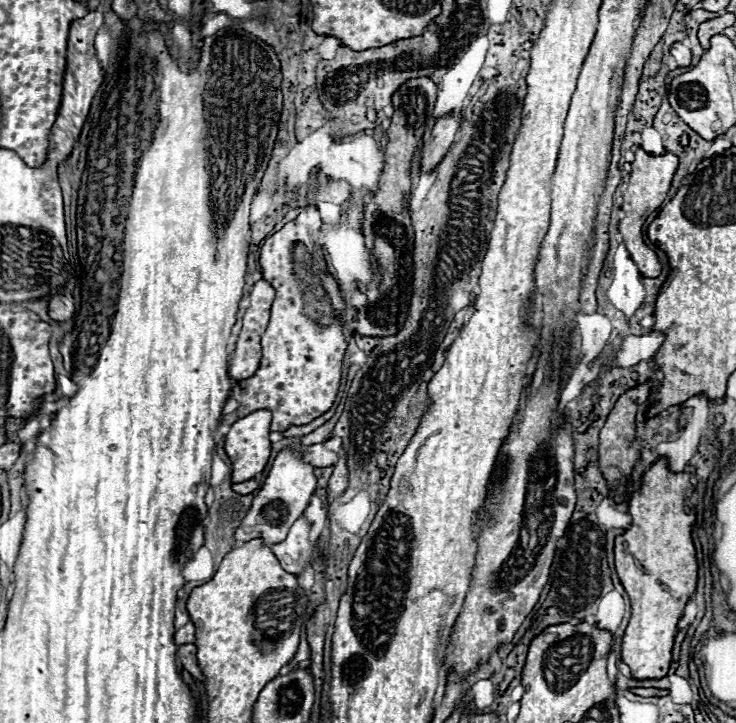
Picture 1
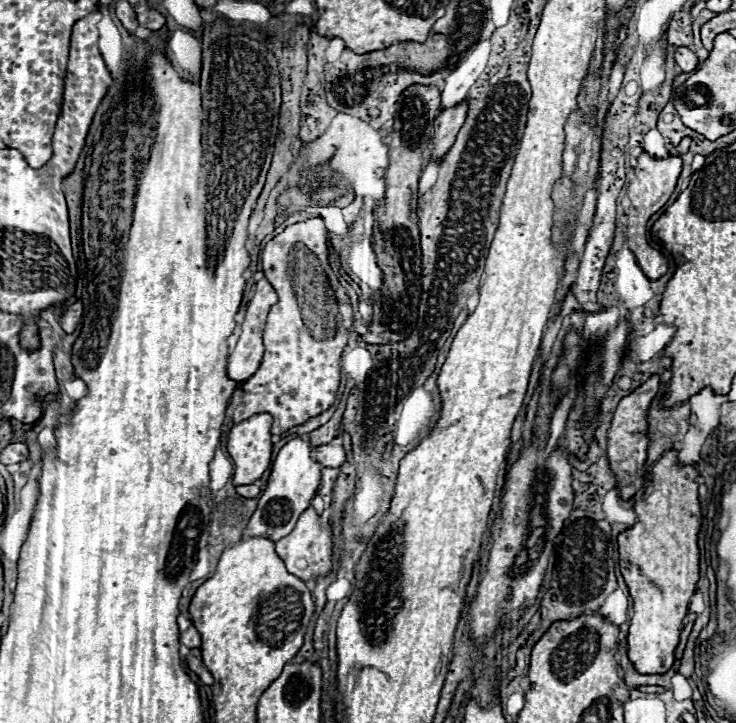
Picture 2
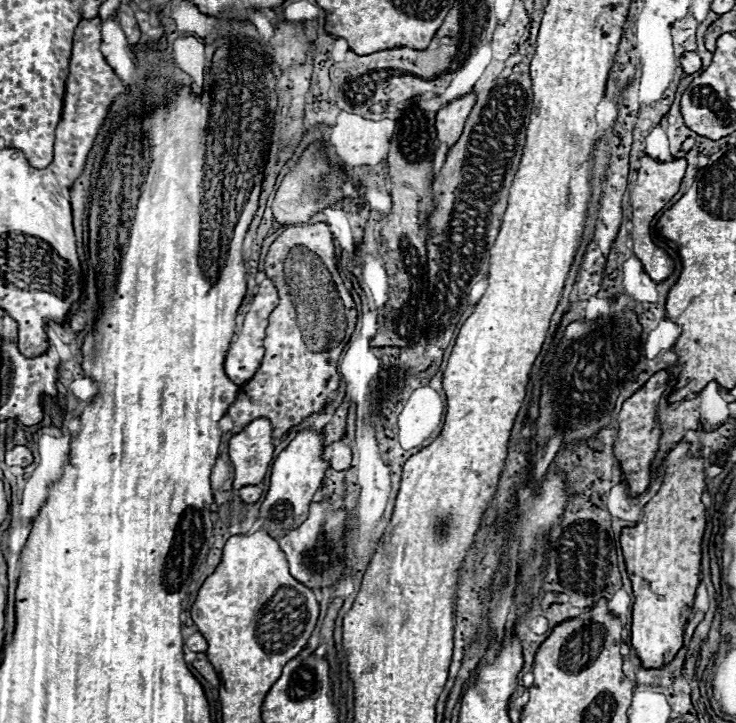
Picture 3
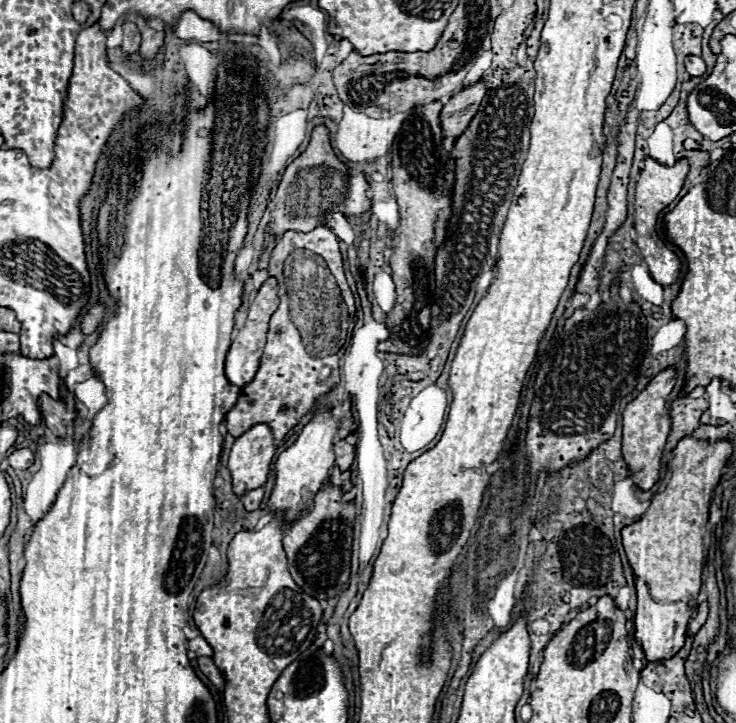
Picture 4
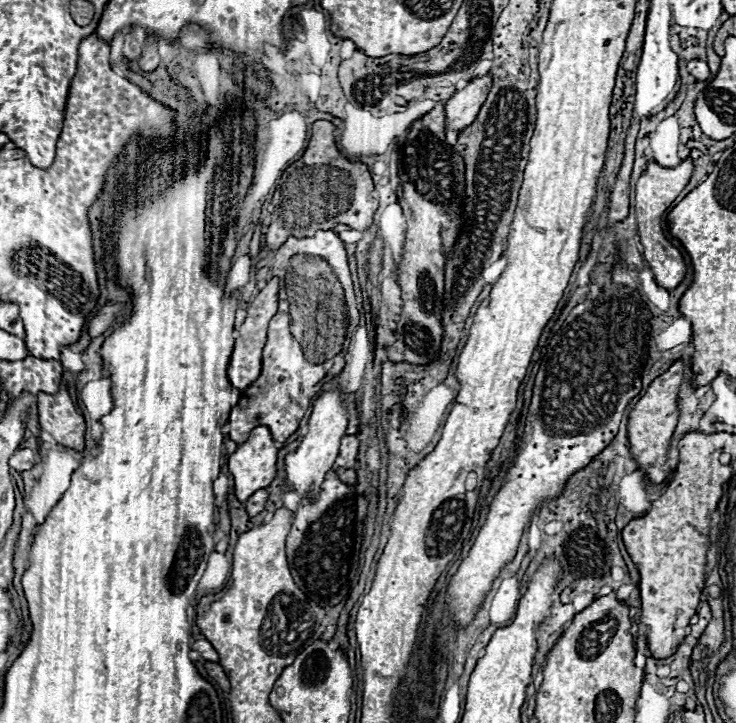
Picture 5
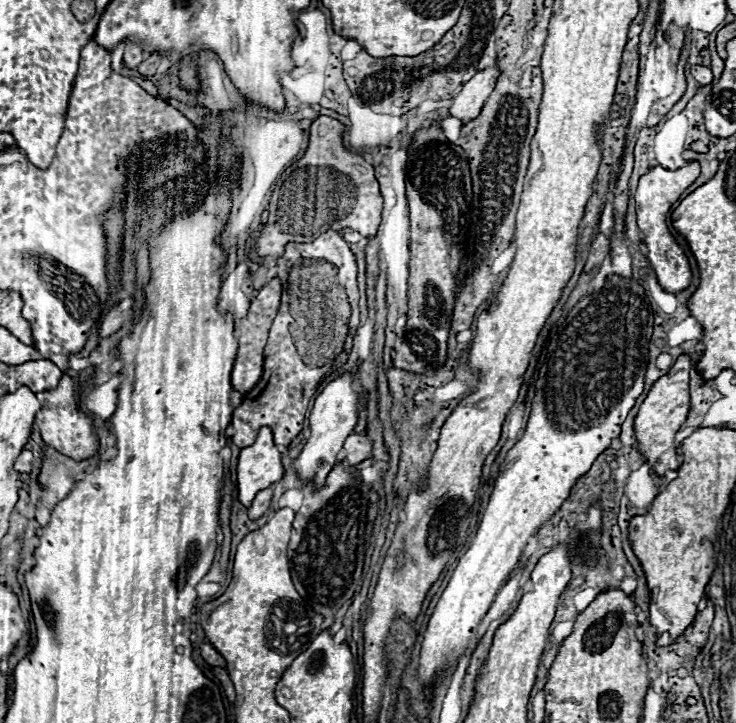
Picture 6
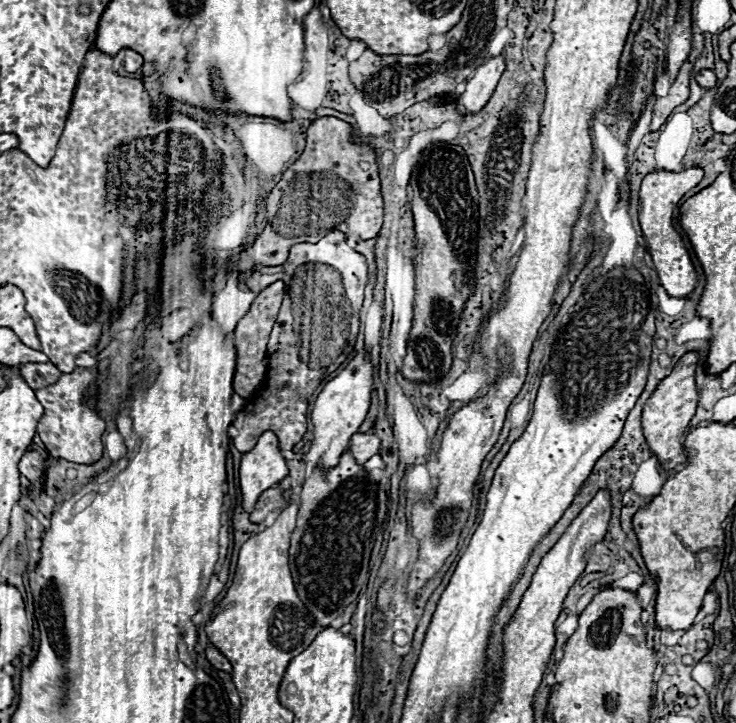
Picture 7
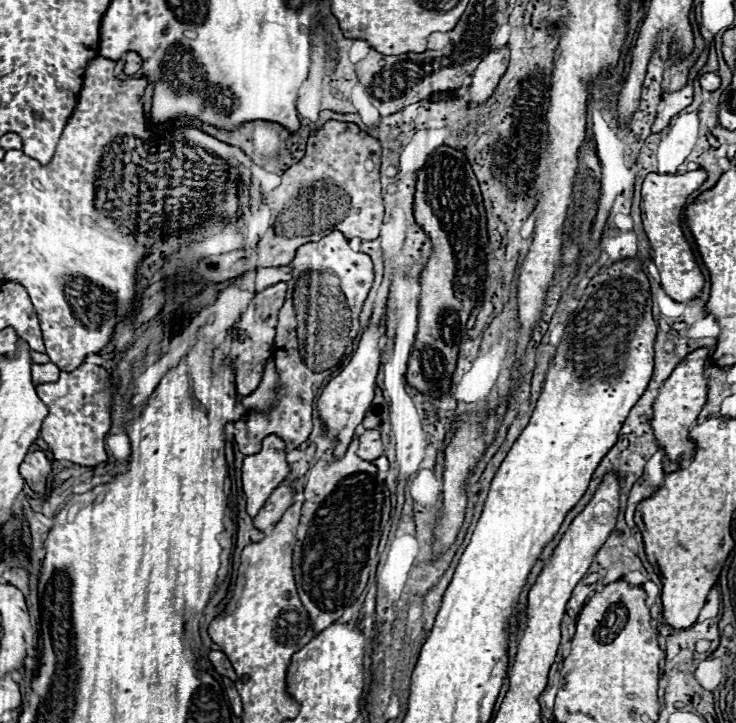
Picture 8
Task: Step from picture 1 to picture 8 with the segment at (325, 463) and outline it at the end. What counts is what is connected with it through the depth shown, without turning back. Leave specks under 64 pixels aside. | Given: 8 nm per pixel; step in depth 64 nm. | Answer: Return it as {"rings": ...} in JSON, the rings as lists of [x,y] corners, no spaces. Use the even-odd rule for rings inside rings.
{"rings":[[[368,430],[360,436],[360,448],[358,448],[358,456],[362,460],[376,460],[384,454],[384,446],[382,446],[382,438],[380,438],[380,430]]]}

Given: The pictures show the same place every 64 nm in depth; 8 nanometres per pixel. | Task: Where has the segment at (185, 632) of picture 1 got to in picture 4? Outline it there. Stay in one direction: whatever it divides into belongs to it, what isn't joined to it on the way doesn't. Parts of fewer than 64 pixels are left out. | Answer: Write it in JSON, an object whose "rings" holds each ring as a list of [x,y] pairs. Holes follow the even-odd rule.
{"rings":[[[202,636],[190,640],[190,642],[188,642],[188,648],[190,648],[192,652],[196,652],[198,656],[206,656],[206,658],[212,658],[212,654],[214,654],[212,648],[208,646],[208,642],[206,642]]]}

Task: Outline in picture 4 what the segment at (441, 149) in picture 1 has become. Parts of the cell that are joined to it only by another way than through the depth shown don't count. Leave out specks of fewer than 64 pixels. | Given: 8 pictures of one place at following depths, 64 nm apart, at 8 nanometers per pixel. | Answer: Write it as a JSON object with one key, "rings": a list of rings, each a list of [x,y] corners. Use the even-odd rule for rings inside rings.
{"rings":[[[482,80],[472,86],[462,88],[456,96],[452,96],[440,112],[442,134],[458,138],[458,134],[462,134],[462,130],[466,130],[466,126],[478,112],[478,106],[484,96],[486,96],[486,84]]]}

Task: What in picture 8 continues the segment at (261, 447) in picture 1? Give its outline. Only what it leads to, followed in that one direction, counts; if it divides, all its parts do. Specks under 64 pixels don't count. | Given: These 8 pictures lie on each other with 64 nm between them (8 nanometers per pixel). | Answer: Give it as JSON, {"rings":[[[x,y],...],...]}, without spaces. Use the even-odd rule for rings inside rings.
{"rings":[[[274,434],[264,438],[258,454],[244,458],[242,486],[246,494],[246,512],[252,518],[258,516],[268,496],[284,482],[288,474],[290,468],[286,462],[286,446]]]}

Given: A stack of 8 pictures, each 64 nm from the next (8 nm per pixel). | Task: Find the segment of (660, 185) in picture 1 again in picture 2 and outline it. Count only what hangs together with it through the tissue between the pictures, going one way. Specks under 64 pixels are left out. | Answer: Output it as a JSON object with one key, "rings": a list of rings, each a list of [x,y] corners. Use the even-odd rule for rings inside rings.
{"rings":[[[642,152],[642,156],[638,158],[638,166],[634,168],[636,178],[628,184],[628,198],[632,202],[630,210],[628,210],[628,224],[626,224],[626,238],[628,238],[628,246],[634,252],[634,256],[638,258],[638,264],[642,268],[642,272],[650,278],[650,280],[658,280],[666,274],[668,270],[668,260],[654,250],[648,244],[648,234],[646,234],[646,226],[652,214],[656,214],[672,196],[678,176],[682,172],[682,158],[680,156],[670,156],[670,158],[652,158],[646,152]]]}

